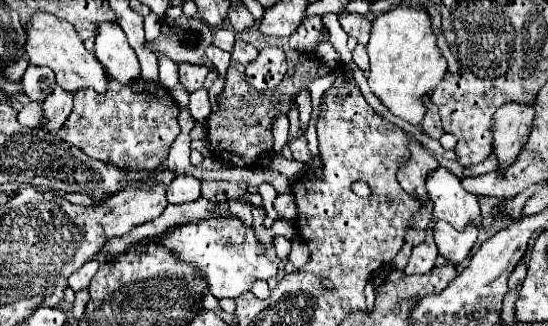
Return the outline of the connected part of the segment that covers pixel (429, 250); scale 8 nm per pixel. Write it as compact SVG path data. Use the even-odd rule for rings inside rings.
M431 222L425 230L425 240L413 248L409 264L405 266L405 274L425 274L435 266L435 258L437 258L437 246L433 242L433 224Z

